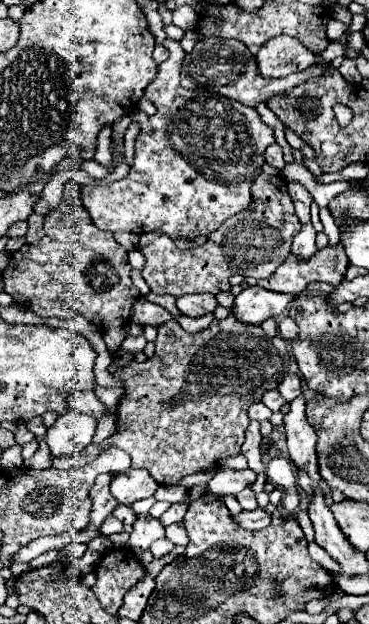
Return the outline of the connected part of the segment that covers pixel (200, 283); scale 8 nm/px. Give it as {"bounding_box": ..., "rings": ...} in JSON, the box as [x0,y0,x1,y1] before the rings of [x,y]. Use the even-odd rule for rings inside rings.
{"bounding_box":[138,174,300,298],"rings":[[[260,174],[254,180],[250,210],[228,218],[206,244],[192,250],[178,250],[170,236],[162,232],[146,232],[140,236],[138,250],[144,254],[146,264],[142,276],[154,294],[172,294],[176,298],[184,294],[218,294],[228,290],[230,274],[244,274],[256,280],[268,278],[288,258],[294,236],[300,230],[300,220],[294,214],[292,198],[286,190],[282,176]]]}

